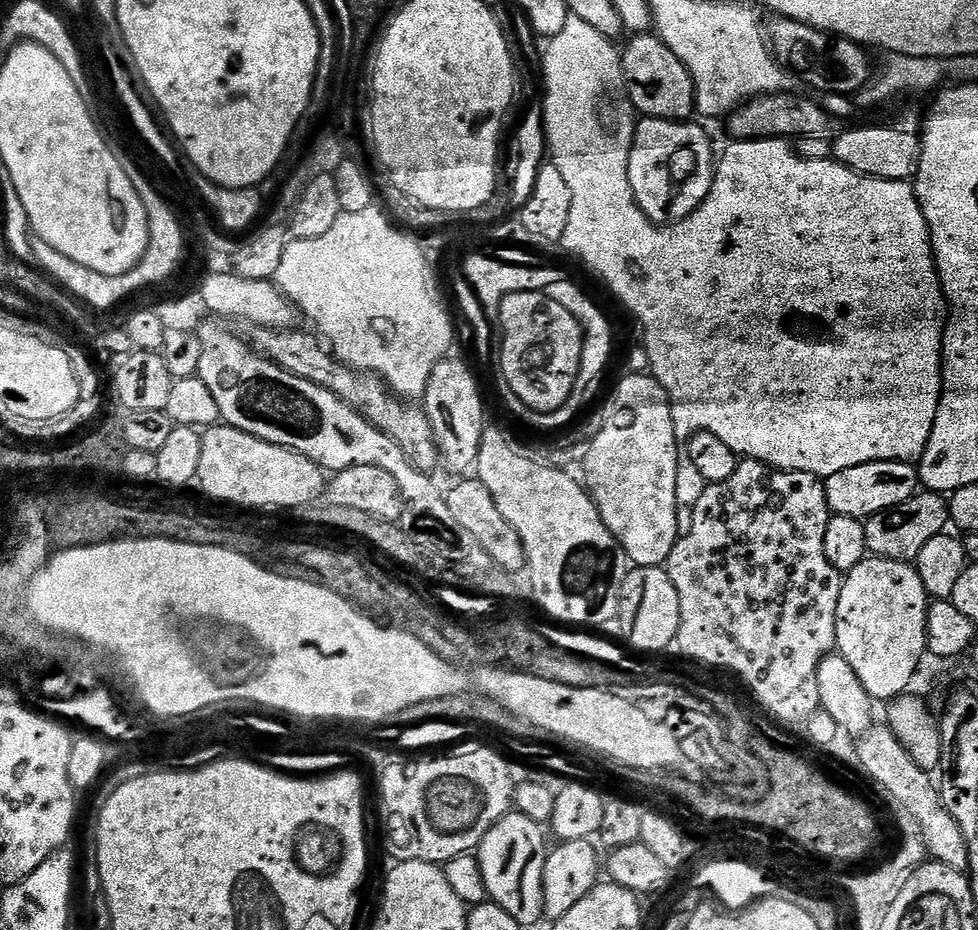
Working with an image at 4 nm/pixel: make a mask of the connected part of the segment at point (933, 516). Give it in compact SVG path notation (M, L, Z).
M920 490L906 502L869 516L864 521L869 553L880 556L883 560L915 562L918 554L922 554L922 546L926 546L930 538L945 535L947 528L944 527L949 527L950 524L948 505L949 501L941 493Z

